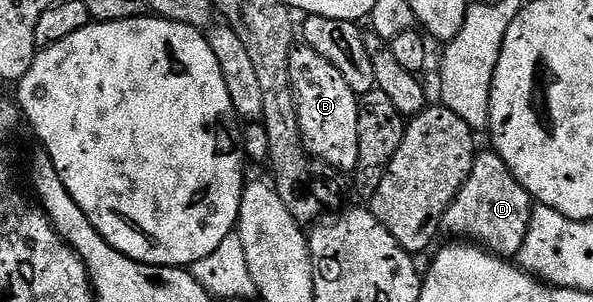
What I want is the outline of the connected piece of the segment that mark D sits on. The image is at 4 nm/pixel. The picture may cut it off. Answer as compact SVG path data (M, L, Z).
M495 151L488 152L478 152L467 183L463 183L451 207L447 207L443 229L446 234L454 233L457 236L454 238L468 239L498 257L513 259L520 254L525 242L535 202L515 179L515 175L500 155Z

